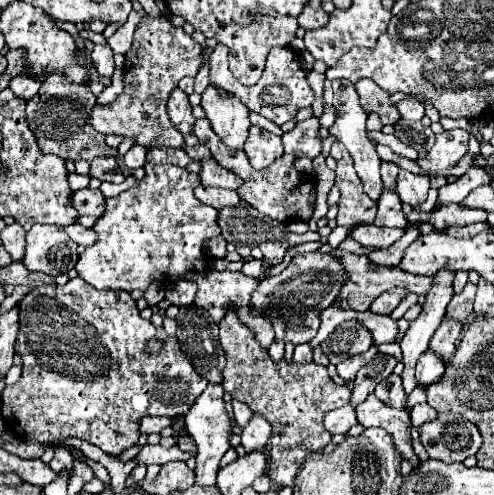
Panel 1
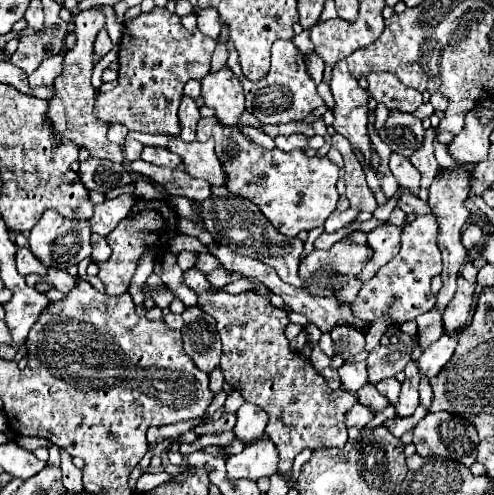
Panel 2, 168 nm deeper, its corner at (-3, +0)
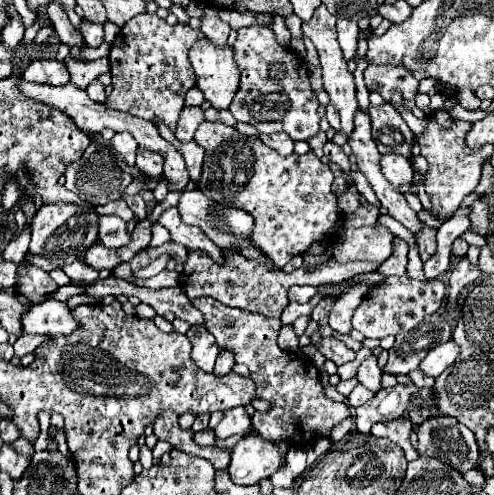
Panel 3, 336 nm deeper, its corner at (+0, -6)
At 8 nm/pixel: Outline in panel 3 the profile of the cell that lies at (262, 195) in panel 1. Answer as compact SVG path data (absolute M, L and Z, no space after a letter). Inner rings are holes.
M203 121L195 131L195 143L205 149L199 189L221 205L249 211L255 217L255 245L271 257L279 269L283 269L293 255L305 253L311 243L325 241L333 235L333 229L341 221L337 199L331 191L333 173L313 151L307 155L293 153L283 157L263 145L261 139L241 135L233 127L209 121Z

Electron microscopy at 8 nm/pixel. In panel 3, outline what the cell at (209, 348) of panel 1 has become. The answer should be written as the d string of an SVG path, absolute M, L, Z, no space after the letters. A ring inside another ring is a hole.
M191 325L185 335L189 337L189 341L193 345L191 359L195 361L195 365L199 369L211 373L213 365L217 361L217 355L219 355L219 347L217 347L213 335L203 325Z

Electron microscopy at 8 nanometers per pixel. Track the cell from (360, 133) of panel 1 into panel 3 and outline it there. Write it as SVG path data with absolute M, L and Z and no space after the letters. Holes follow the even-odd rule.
M319 5L313 19L309 23L303 23L303 33L313 41L313 45L319 51L321 67L323 67L323 87L331 99L331 103L337 107L337 113L341 117L341 133L347 137L353 133L353 117L359 111L359 103L355 97L355 83L353 75L347 71L347 61L341 55L341 47L337 41L337 31L335 31L335 17L325 9L325 5Z

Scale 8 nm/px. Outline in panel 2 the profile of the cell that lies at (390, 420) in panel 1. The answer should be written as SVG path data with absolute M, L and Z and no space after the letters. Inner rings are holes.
M366 383L356 395L358 395L358 401L362 405L366 405L366 407L370 407L374 411L380 411L380 409L384 409L388 405L388 401L378 393L378 389L372 383Z

